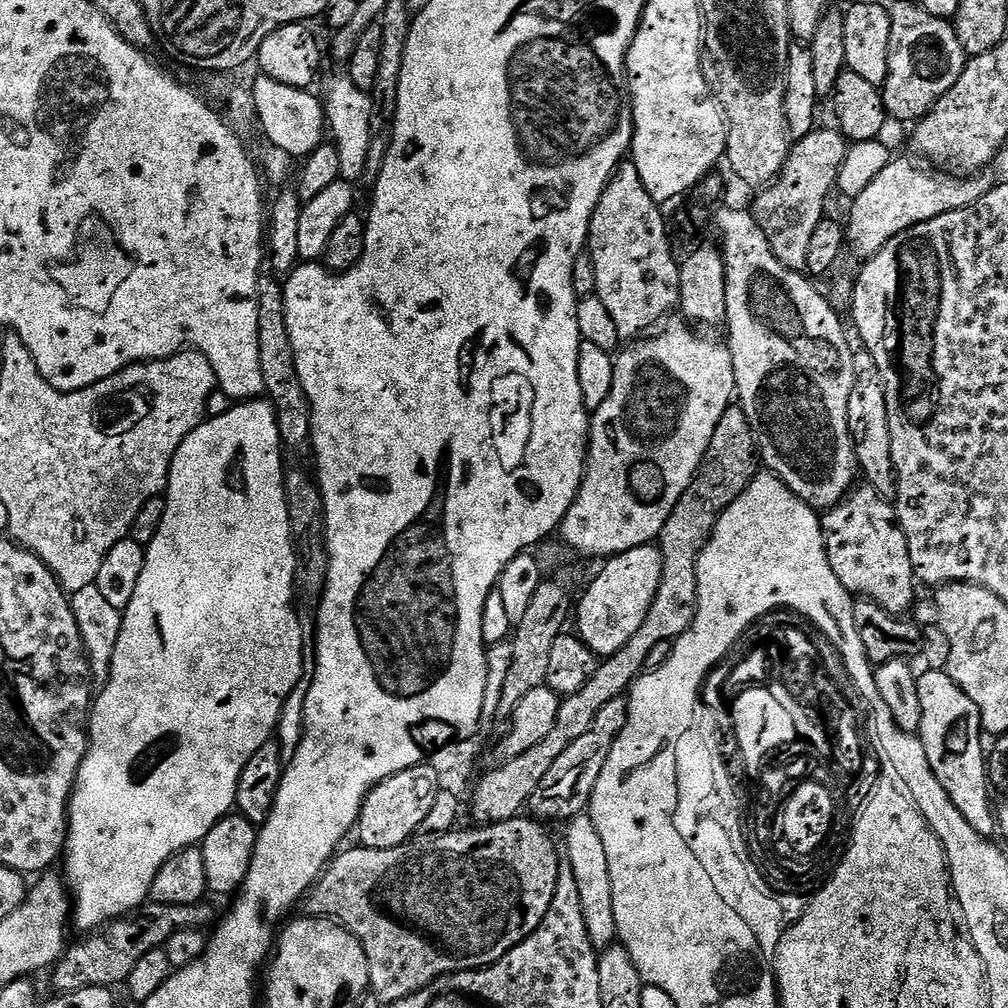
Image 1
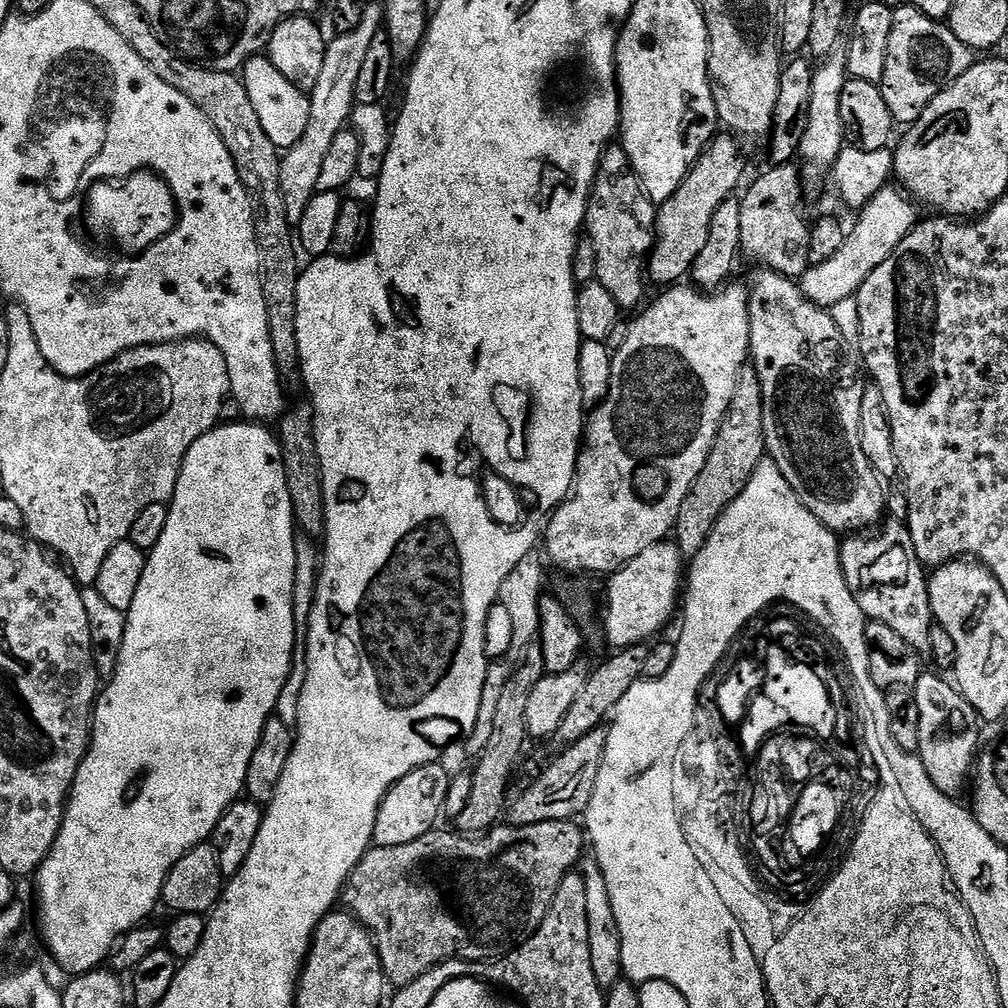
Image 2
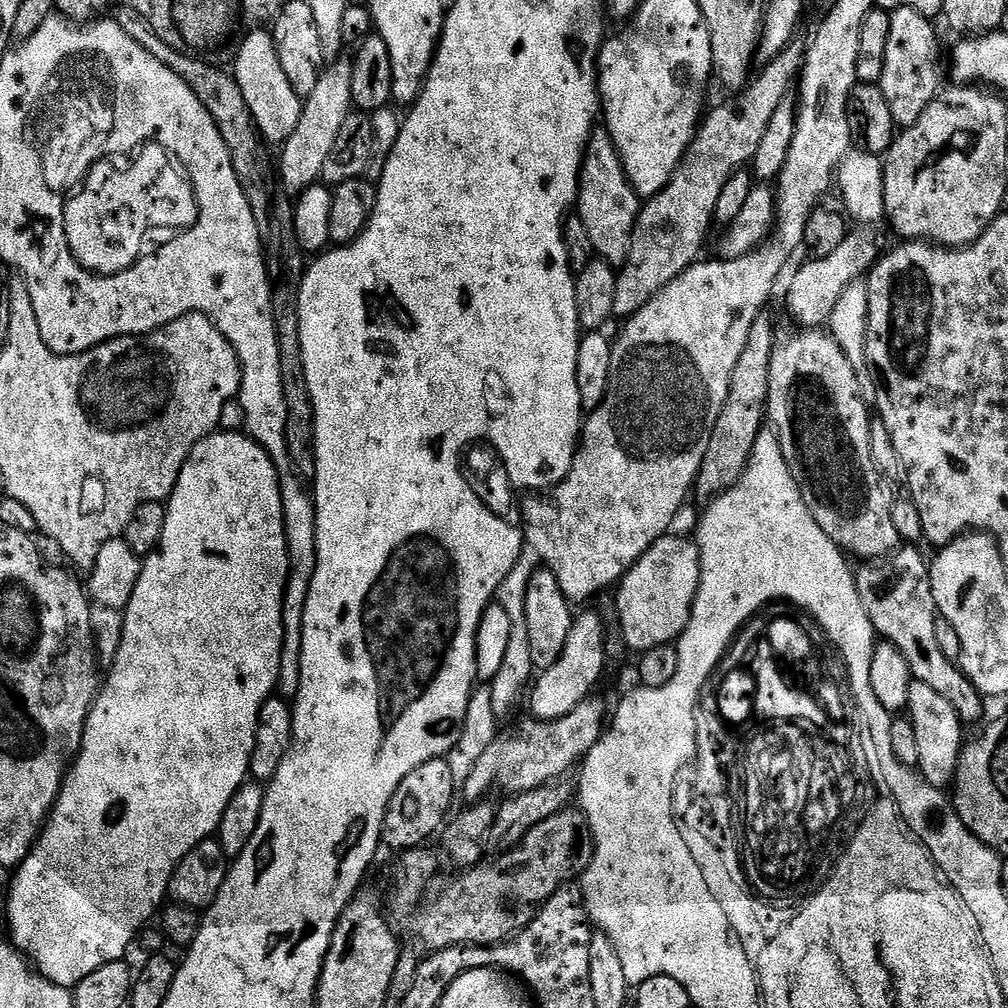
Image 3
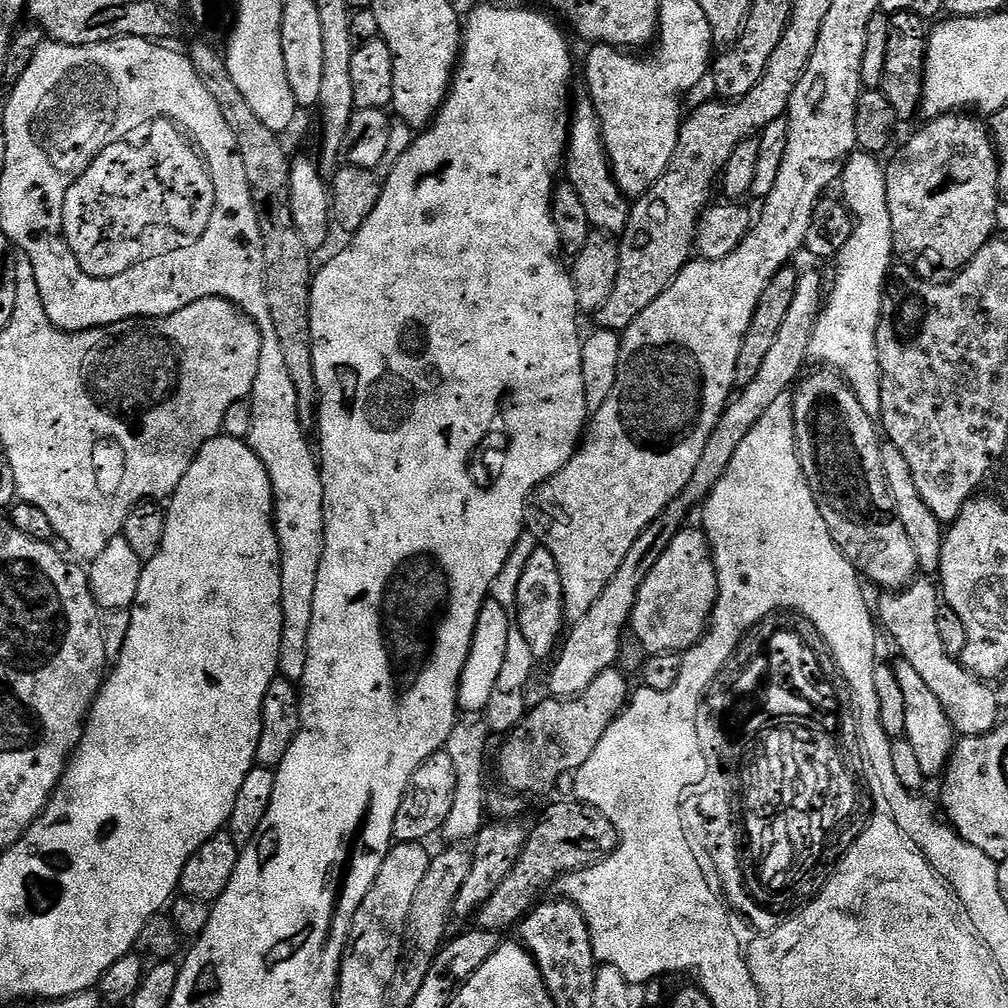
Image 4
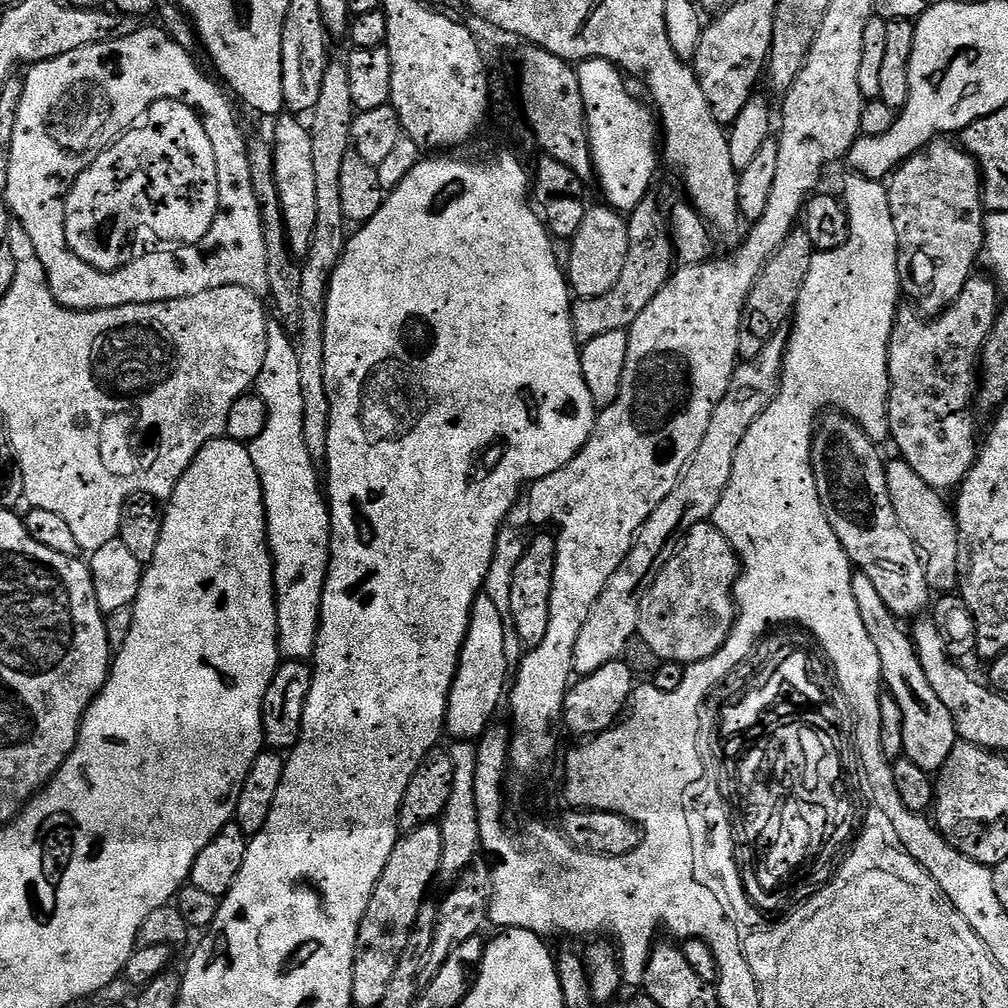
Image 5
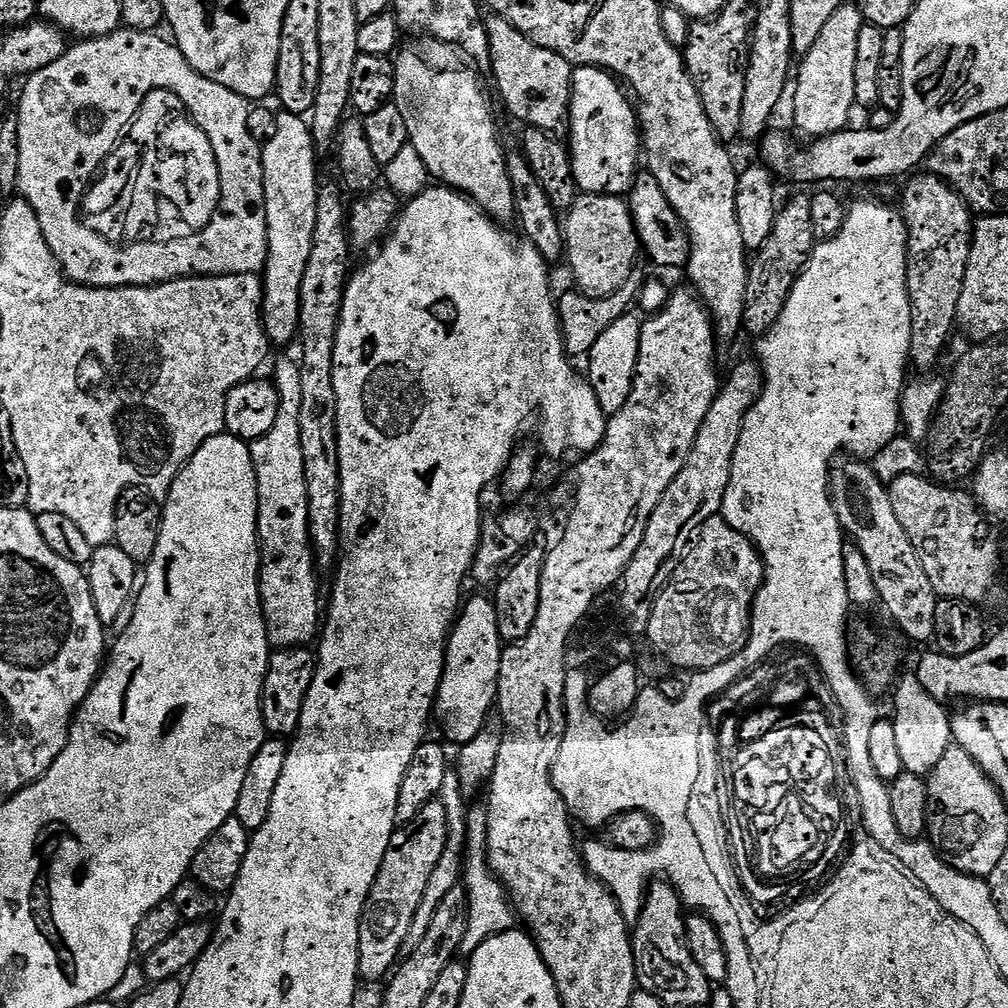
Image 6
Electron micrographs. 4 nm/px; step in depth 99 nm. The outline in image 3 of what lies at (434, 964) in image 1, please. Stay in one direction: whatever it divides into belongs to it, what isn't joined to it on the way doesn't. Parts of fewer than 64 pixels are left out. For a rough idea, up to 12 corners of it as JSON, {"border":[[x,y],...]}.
{"border":[[584,813],[429,896],[441,857],[398,856],[390,923],[428,950],[503,944],[592,861]]}

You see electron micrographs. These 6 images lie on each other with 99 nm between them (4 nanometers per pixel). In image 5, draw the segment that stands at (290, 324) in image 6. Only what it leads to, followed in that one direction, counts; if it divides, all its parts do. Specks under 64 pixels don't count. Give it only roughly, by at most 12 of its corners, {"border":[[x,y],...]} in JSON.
{"border":[[281,115],[274,154],[293,257],[308,255],[318,222],[307,127]]}

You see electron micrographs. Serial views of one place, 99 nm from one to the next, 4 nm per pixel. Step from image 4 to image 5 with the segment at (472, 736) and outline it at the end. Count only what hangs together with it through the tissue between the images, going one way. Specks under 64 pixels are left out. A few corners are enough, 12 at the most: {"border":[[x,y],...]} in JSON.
{"border":[[476,744],[450,748],[454,786],[438,821],[438,876],[455,881],[481,851]]}

